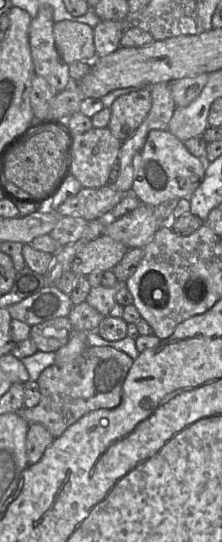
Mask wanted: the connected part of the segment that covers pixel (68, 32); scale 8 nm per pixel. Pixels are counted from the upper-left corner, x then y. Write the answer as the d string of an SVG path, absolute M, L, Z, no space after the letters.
M63 20L54 23L53 35L55 47L68 65L95 59L94 29L89 25Z

